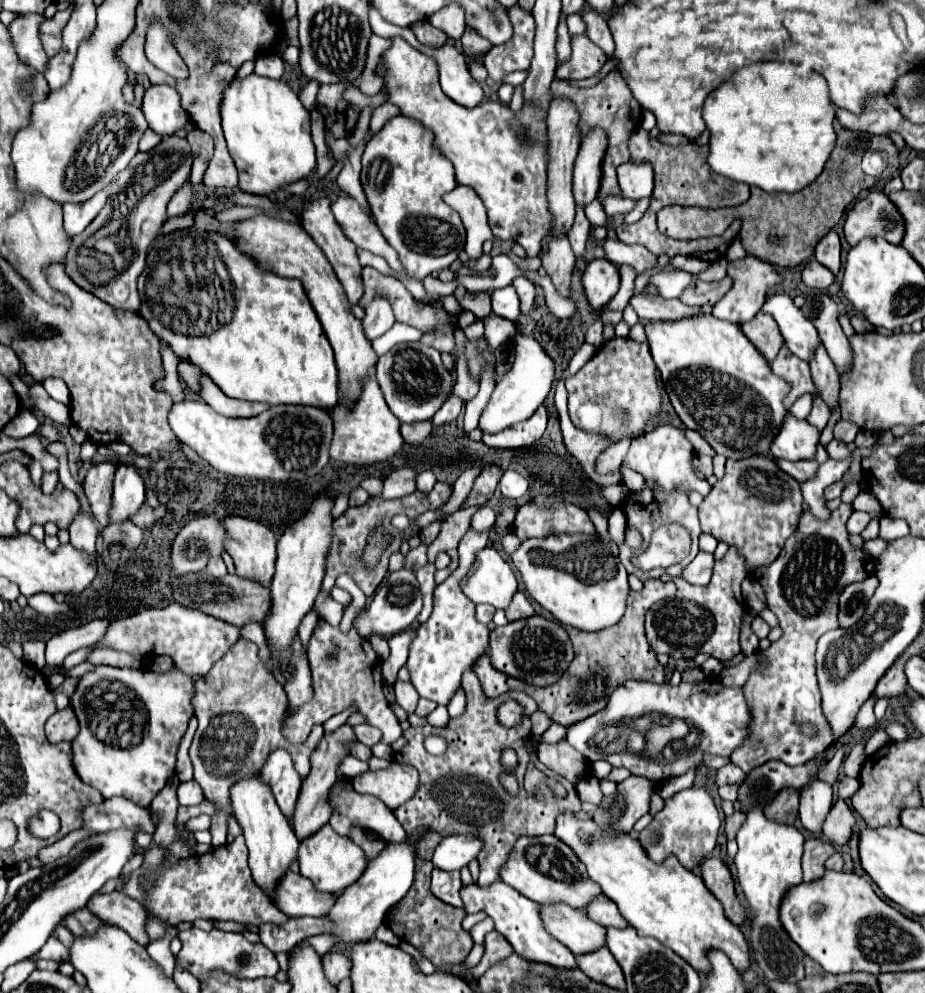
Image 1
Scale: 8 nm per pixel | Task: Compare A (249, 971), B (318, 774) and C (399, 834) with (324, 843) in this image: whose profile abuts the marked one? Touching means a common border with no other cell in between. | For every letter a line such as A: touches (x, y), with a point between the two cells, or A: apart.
A: apart
B: touches (314, 832)
C: touches (337, 832)

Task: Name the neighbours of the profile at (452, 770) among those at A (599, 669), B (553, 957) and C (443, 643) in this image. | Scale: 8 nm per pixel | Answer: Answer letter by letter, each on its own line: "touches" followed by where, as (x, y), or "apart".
A: touches (481, 687)
B: touches (486, 885)
C: touches (462, 675)

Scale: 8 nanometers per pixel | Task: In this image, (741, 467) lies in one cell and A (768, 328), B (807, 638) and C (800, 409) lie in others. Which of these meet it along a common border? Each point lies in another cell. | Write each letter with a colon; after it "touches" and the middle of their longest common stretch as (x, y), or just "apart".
A: apart
B: touches (783, 545)
C: apart

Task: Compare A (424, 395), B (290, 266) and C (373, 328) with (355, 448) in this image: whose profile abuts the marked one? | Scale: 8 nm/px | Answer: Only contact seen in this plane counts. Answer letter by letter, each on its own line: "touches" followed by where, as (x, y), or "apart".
A: touches (385, 401)
B: touches (359, 393)
C: apart

